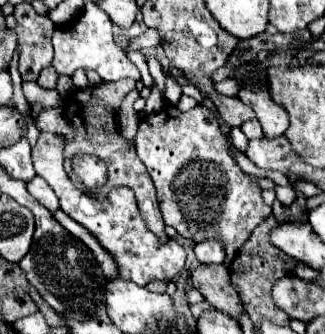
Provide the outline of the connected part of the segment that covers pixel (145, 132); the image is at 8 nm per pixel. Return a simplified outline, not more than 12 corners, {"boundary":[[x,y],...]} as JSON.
{"boundary":[[205,104],[145,116],[165,224],[231,260],[271,214]]}

